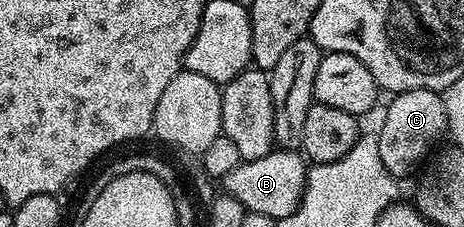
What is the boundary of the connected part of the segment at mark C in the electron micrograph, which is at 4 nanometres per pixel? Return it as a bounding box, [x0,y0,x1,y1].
[378,88,447,180]

